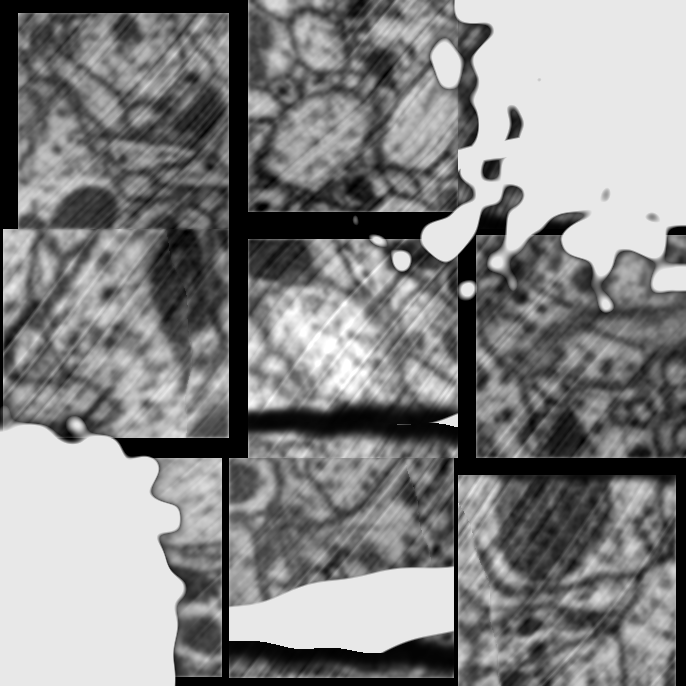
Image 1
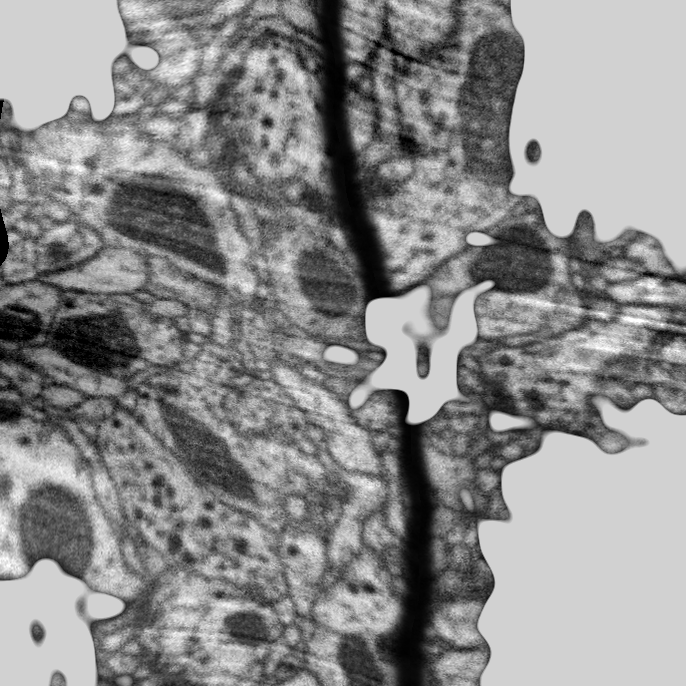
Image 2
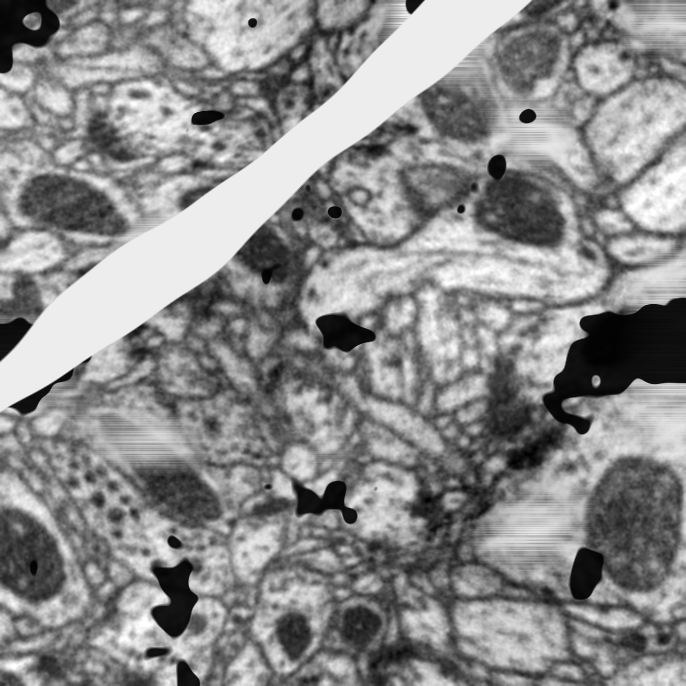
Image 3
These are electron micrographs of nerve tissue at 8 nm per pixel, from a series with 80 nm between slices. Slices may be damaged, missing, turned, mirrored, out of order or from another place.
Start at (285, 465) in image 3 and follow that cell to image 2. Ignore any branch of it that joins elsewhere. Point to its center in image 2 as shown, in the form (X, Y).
(351, 449)

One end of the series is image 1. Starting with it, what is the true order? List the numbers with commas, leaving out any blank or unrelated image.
1, 2, 3

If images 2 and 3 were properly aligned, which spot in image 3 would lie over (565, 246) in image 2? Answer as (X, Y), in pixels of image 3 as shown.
(563, 197)

